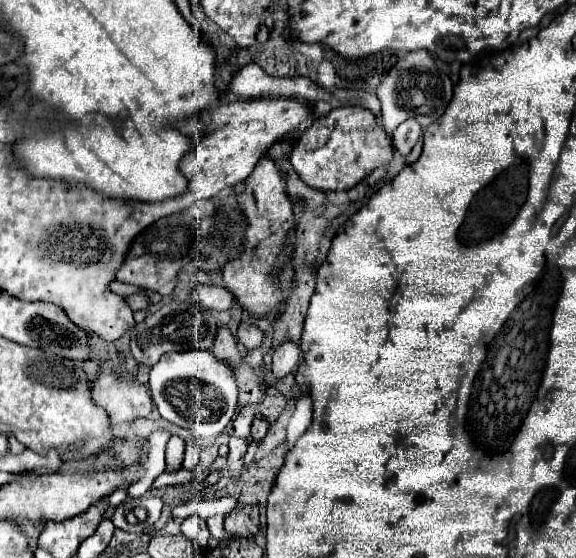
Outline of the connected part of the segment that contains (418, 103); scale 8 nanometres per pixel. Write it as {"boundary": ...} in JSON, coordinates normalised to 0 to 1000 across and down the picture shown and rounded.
{"boundary":[[[722,91],[722,95],[708,95],[698,109],[691,109],[681,120],[681,127],[663,142],[653,170],[663,185],[663,203],[656,213],[674,238],[712,210],[729,213],[729,224],[743,228],[774,199],[774,188],[781,185],[785,174],[785,145],[778,142],[778,134],[760,127],[747,95]]]}

